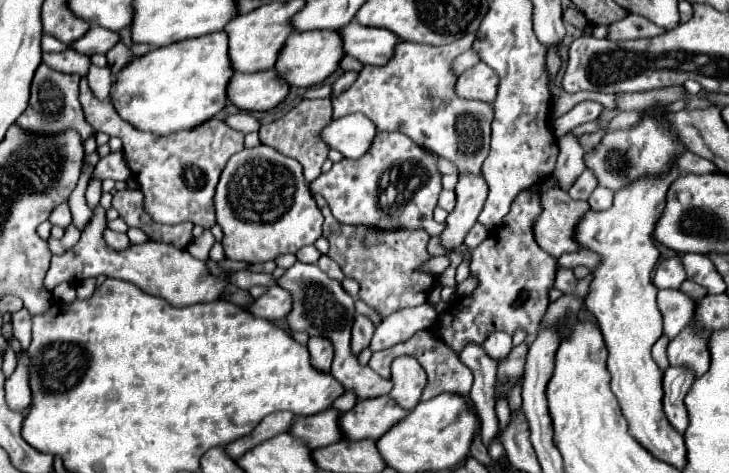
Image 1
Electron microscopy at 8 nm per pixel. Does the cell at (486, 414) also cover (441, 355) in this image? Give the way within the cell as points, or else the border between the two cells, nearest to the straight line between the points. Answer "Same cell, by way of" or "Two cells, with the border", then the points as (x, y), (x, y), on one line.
Two cells, with the border (458, 355), (458, 359), (462, 360), (463, 364), (471, 369), (474, 376), (474, 382), (469, 392), (469, 400)

